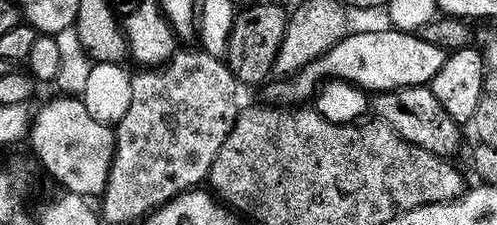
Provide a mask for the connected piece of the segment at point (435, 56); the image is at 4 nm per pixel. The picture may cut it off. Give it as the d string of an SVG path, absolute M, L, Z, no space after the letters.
M393 27L386 29L372 29L369 33L349 32L346 37L336 42L334 48L323 53L318 59L306 63L297 73L285 76L283 79L273 80L271 83L263 86L264 93L269 102L283 103L285 106L292 107L297 103L304 103L309 99L315 98L323 82L331 78L340 78L348 81L352 85L359 86L364 91L375 91L376 93L386 92L392 89L408 88L411 85L427 86L434 77L441 71L443 64L446 63L449 50L438 47L434 43L426 43L415 32L404 32Z

